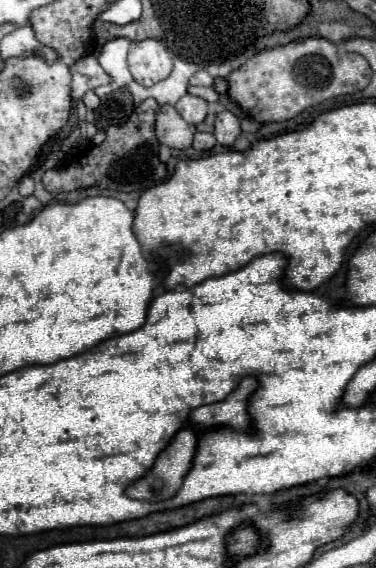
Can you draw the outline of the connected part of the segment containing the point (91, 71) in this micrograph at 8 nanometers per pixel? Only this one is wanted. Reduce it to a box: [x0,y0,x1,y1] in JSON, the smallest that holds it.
[70,55,108,99]

